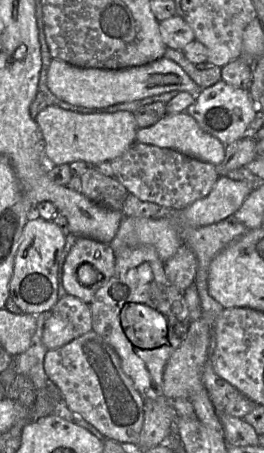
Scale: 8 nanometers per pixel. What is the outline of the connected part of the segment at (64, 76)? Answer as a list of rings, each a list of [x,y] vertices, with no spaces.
[[[165,57],[146,65],[116,70],[81,68],[52,58],[47,73],[47,86],[60,100],[86,108],[109,107],[170,91],[197,95],[201,90],[177,63]]]

